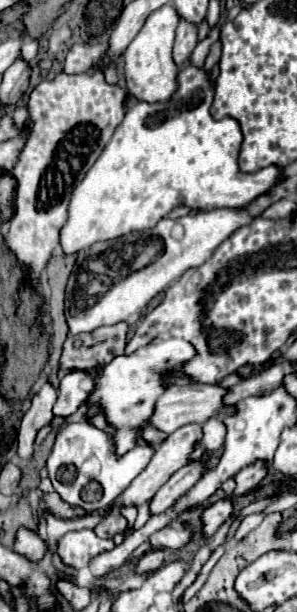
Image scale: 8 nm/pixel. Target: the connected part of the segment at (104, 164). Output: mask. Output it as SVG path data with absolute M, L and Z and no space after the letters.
M188 65L178 73L178 91L166 103L136 103L128 109L124 121L116 127L112 141L106 145L98 161L90 167L82 183L74 189L70 199L70 215L66 225L60 229L60 247L64 255L78 253L98 241L112 241L114 237L122 237L130 231L152 229L164 215L172 211L172 207L188 205L192 209L210 211L222 207L240 209L248 205L258 195L266 193L278 179L278 167L266 167L256 173L244 175L238 169L238 151L242 143L240 125L234 119L214 121L210 115L210 105L214 97L212 83L208 75Z

